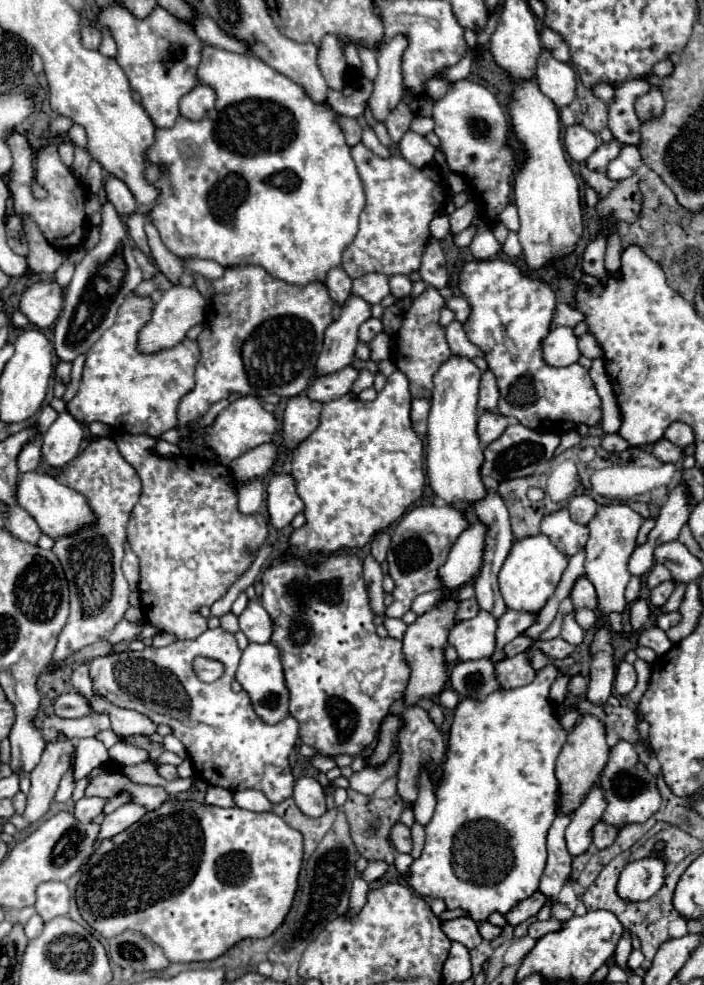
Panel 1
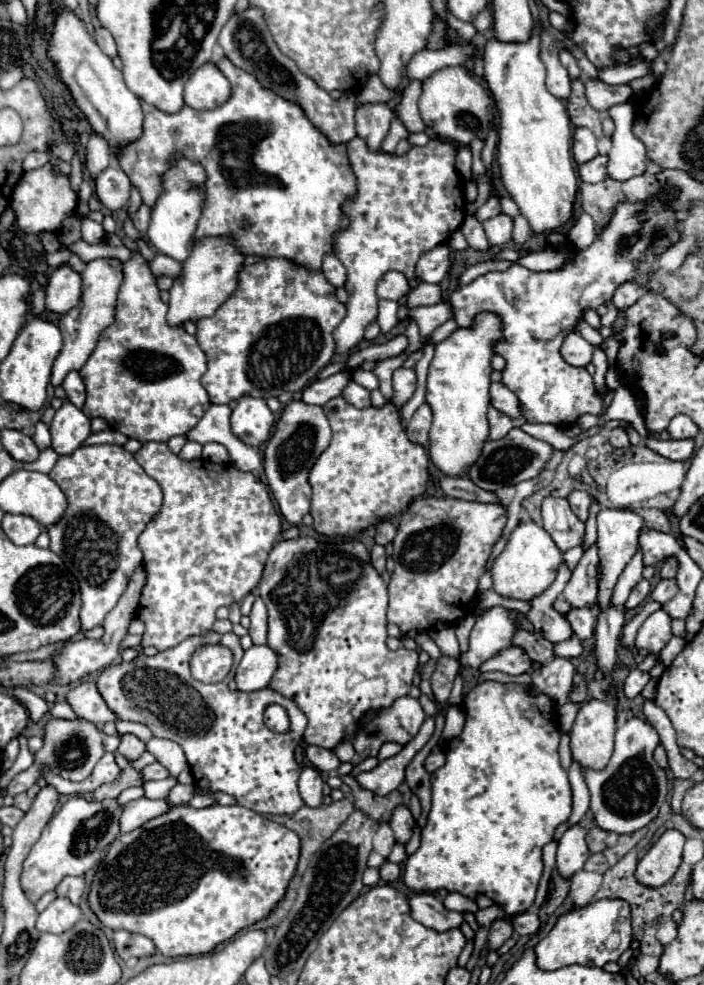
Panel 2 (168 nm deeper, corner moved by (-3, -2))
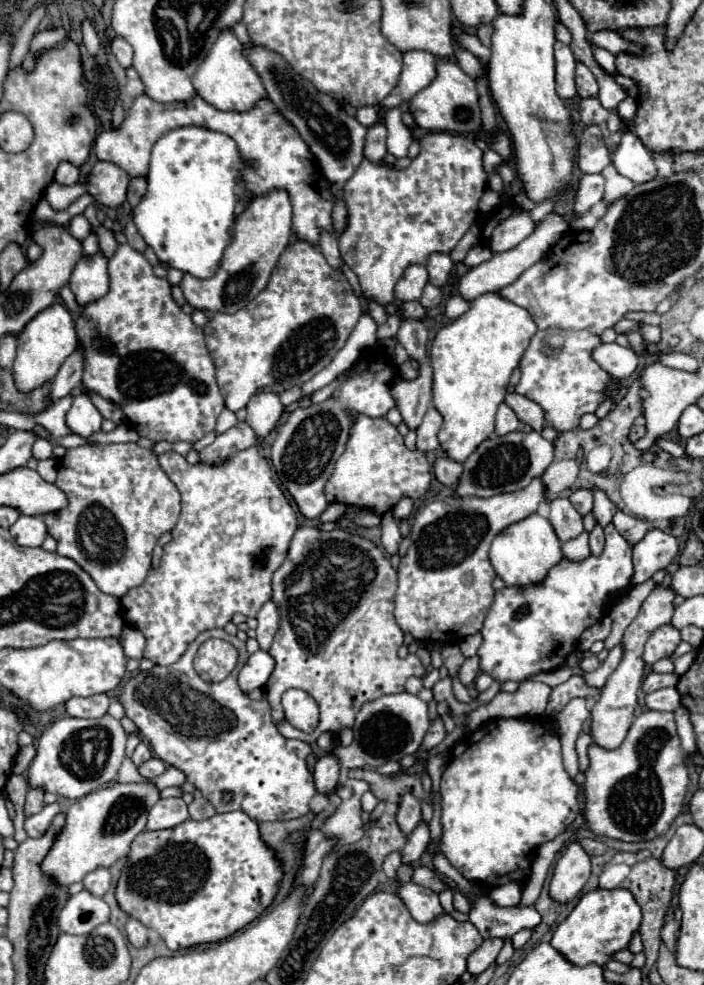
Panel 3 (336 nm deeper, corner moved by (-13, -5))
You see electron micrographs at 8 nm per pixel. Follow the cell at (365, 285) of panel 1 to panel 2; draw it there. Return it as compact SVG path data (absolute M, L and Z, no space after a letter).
M386 272L378 284L378 298L400 300L410 290L410 282L402 272Z

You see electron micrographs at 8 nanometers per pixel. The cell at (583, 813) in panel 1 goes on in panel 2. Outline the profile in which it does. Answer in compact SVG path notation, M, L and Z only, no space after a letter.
M574 824L570 830L564 832L564 836L558 842L558 854L556 854L556 870L560 876L570 878L578 870L584 868L584 862L588 860L590 852L586 846L586 828L580 824Z

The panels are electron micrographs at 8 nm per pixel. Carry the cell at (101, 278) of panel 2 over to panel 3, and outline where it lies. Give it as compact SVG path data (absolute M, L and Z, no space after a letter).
M78 345L76 351L62 363L62 367L56 373L56 379L52 381L52 399L60 399L70 395L74 387L80 385L84 371L84 349Z

